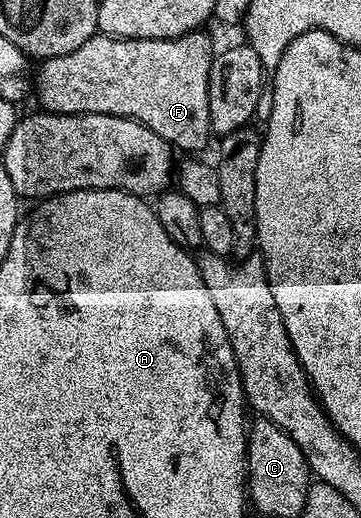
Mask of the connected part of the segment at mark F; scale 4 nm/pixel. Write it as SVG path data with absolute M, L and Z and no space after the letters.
M199 29L189 31L186 35L181 35L175 39L120 39L113 35L103 35L95 33L91 39L84 41L80 49L72 49L72 53L64 53L60 57L52 57L41 64L42 67L36 71L36 95L38 91L38 103L43 112L51 115L115 115L116 117L128 117L144 124L152 133L160 133L164 141L168 141L171 147L182 153L202 153L202 150L209 145L212 140L210 129L210 114L208 113L208 77L212 69L212 61L216 54L216 47L210 44L210 39L206 36L205 30Z

